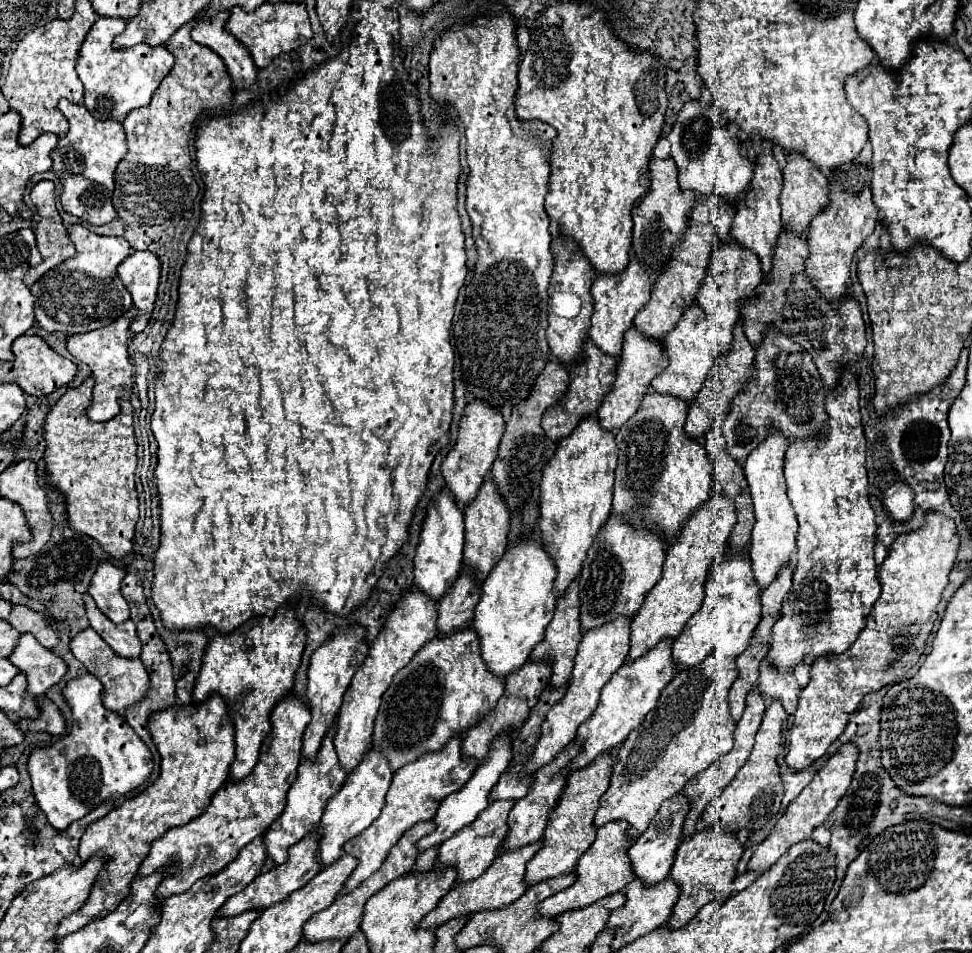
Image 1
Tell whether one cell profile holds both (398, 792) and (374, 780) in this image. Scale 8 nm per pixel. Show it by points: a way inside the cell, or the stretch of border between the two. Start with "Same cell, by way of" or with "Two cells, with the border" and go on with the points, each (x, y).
Two cells, with the border (344, 853), (344, 844), (353, 839), (353, 837), (360, 835), (379, 817), (395, 773)

